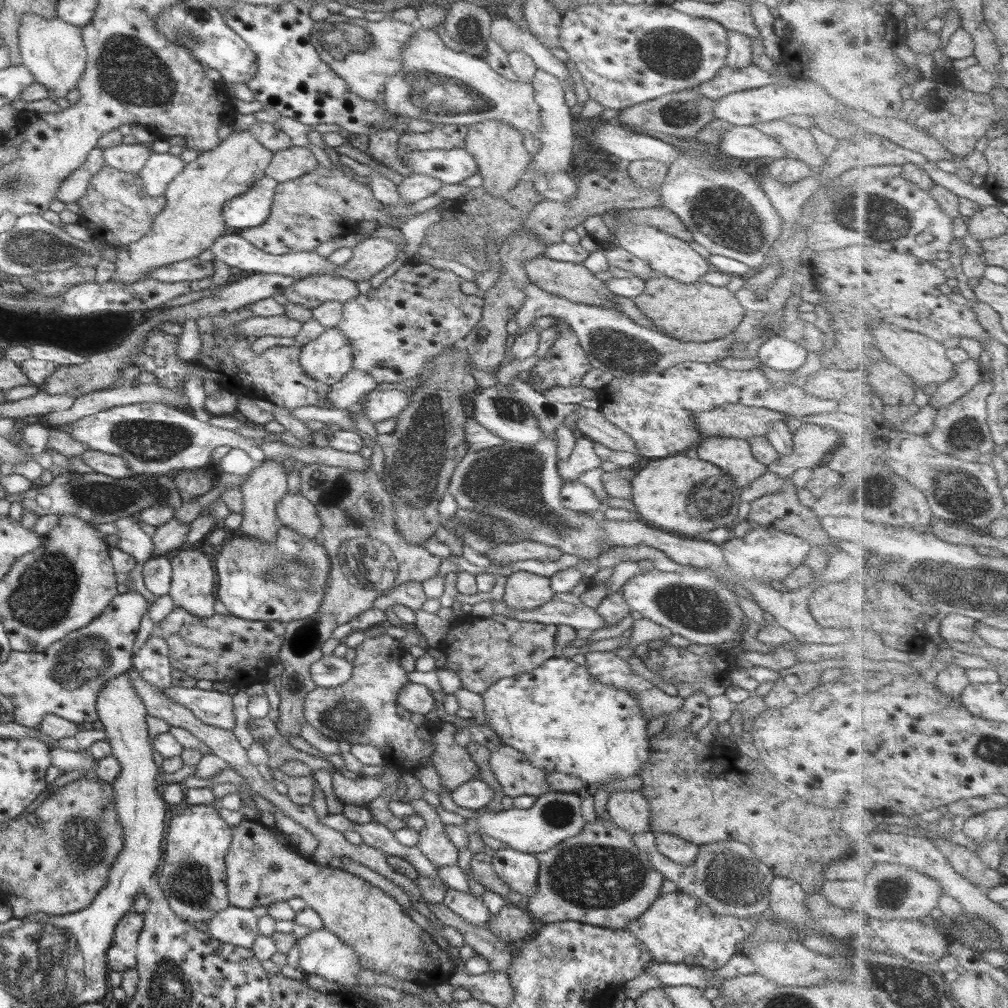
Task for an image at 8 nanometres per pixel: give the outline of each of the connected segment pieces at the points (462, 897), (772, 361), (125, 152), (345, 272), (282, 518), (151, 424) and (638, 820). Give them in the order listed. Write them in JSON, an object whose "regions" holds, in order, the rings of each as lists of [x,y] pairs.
{"regions":[[[[446,887],[442,903],[453,914],[457,914],[462,920],[473,924],[473,926],[483,927],[490,918],[490,912],[487,910],[486,904],[483,904],[479,897],[465,891],[461,892]]],[[[775,335],[759,346],[756,357],[767,371],[791,372],[804,364],[807,354],[805,349]]],[[[121,142],[102,149],[102,159],[107,167],[128,173],[137,173],[145,164],[150,153],[151,150],[146,144],[128,145]]],[[[378,237],[361,239],[351,249],[352,257],[343,266],[337,266],[335,274],[355,282],[368,280],[391,264],[398,254],[397,244]]],[[[286,492],[274,509],[279,525],[310,539],[316,538],[320,527],[319,517],[315,507],[300,492]]],[[[142,402],[114,406],[75,422],[56,427],[88,449],[123,459],[132,476],[171,476],[175,471],[201,468],[212,462],[211,452],[218,446],[239,448],[255,464],[264,460],[257,440],[242,438],[235,431],[211,426],[165,402]]],[[[615,790],[609,795],[605,811],[609,821],[630,836],[650,831],[649,806],[640,792]]]]}

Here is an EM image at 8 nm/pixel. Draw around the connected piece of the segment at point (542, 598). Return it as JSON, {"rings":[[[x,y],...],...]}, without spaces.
{"rings":[[[516,571],[507,577],[501,601],[508,608],[533,610],[551,600],[553,596],[549,577],[527,571]]]}

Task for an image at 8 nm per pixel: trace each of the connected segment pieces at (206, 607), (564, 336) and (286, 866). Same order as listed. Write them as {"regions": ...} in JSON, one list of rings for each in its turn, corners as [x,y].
{"regions":[[[[185,549],[174,553],[170,560],[170,586],[167,596],[171,598],[172,606],[186,610],[187,613],[197,618],[209,618],[214,614],[213,602],[215,602],[215,574],[212,566],[212,557],[203,554],[196,549]]],[[[552,319],[555,323],[549,328],[557,332],[555,343],[545,350],[544,357],[530,371],[531,376],[541,379],[537,389],[543,392],[549,388],[579,386],[582,377],[592,368],[569,325],[562,319]]],[[[242,819],[236,826],[231,826],[231,844],[227,848],[224,857],[225,884],[229,906],[235,908],[250,909],[254,906],[267,906],[272,902],[287,901],[289,898],[301,898],[307,908],[311,908],[321,919],[323,929],[335,935],[345,946],[350,946],[358,956],[358,966],[361,970],[372,970],[381,974],[388,974],[401,980],[417,982],[419,974],[425,974],[425,984],[441,984],[447,982],[455,970],[453,964],[435,964],[431,968],[431,974],[423,968],[423,958],[426,958],[425,950],[421,946],[422,929],[410,920],[405,910],[397,904],[395,899],[389,897],[381,889],[369,885],[361,877],[352,873],[318,865],[309,858],[303,857],[298,851],[291,852],[289,847],[281,846],[276,841],[276,833],[266,828],[259,822]]]]}

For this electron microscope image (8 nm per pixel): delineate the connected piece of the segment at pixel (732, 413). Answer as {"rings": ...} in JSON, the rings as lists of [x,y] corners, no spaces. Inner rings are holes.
{"rings":[[[740,404],[723,405],[710,411],[692,414],[692,422],[698,430],[701,438],[706,437],[729,437],[738,438],[747,442],[747,438],[764,436],[767,427],[774,420],[785,420],[787,416],[783,413],[767,410],[766,408],[748,407]]]}

